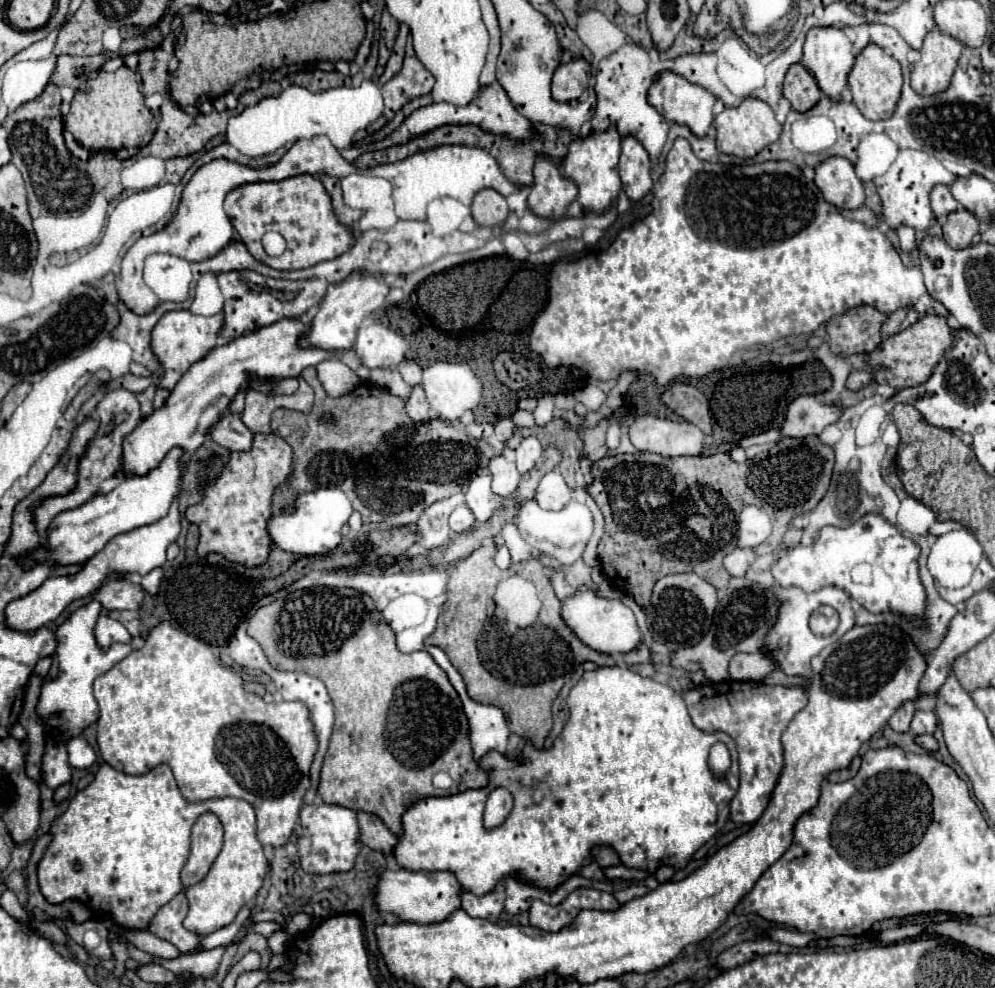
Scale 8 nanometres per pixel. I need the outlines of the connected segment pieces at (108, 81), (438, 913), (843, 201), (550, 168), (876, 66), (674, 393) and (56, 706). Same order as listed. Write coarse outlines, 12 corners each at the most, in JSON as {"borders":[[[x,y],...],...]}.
{"borders":[[[98,71],[66,129],[86,149],[140,147],[152,113],[136,73]],[[386,869],[372,897],[380,913],[436,923],[460,907],[448,871]],[[844,157],[816,167],[824,199],[840,209],[864,203],[864,185]],[[548,155],[534,163],[528,207],[558,219],[578,187],[560,175]],[[870,43],[848,75],[866,119],[888,119],[902,89],[900,63]],[[674,383],[662,401],[692,423],[710,425],[706,397],[692,385]],[[102,605],[70,613],[56,631],[58,679],[44,683],[42,771],[70,781],[66,739],[98,719],[94,679],[130,653],[96,645]]]}

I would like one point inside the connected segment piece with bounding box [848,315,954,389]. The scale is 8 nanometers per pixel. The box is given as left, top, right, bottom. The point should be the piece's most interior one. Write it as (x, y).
(908, 358)

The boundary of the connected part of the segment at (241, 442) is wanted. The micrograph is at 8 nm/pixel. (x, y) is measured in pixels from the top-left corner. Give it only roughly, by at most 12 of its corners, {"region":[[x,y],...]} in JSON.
{"region":[[226,413],[210,431],[228,451],[248,451],[252,431],[240,417]]}

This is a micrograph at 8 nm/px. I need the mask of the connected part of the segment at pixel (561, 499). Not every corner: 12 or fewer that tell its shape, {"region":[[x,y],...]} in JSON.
{"region":[[548,471],[534,499],[542,509],[562,509],[572,491],[558,471]]}

